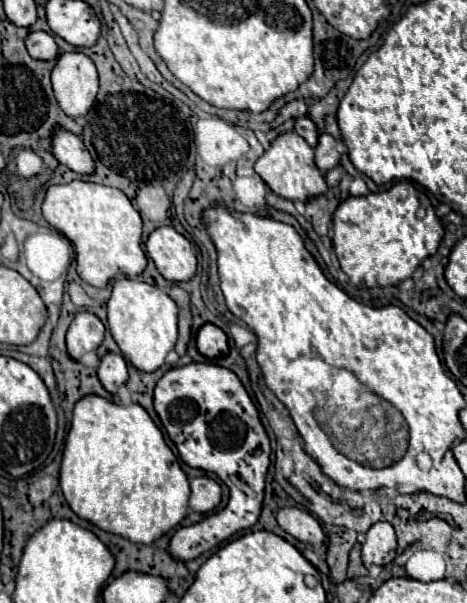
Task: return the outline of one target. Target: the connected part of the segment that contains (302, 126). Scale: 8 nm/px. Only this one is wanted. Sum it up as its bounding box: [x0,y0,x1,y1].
[295,116,319,148]

